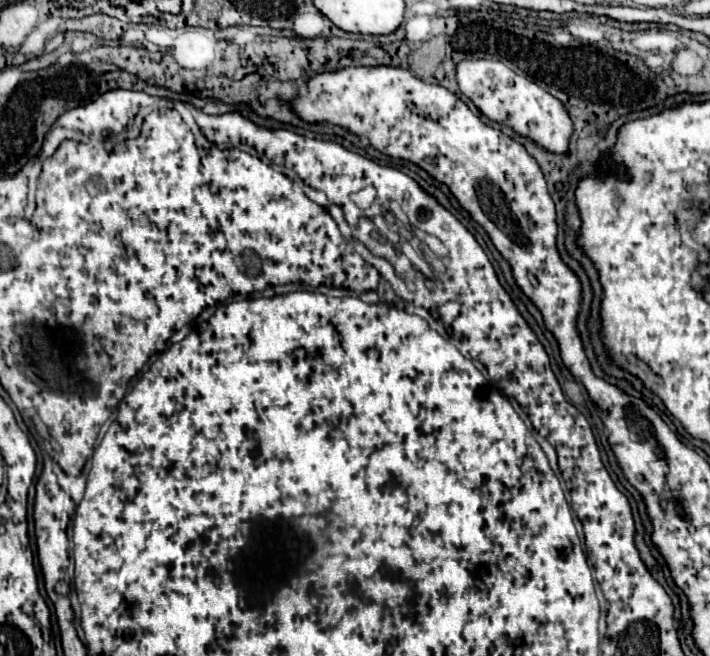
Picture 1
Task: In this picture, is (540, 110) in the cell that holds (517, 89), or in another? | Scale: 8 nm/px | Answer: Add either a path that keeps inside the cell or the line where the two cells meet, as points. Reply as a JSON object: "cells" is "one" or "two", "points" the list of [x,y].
{"cells":"one","points":[[538,111]]}

